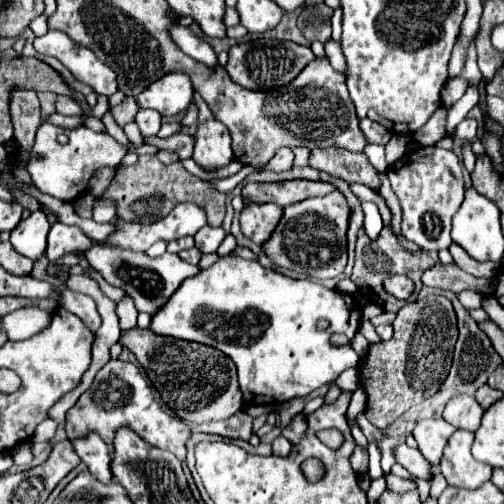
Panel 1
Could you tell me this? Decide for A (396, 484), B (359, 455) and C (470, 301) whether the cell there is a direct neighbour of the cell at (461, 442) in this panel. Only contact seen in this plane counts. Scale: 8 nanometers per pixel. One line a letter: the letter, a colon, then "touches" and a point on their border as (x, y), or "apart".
A: apart
B: apart
C: apart

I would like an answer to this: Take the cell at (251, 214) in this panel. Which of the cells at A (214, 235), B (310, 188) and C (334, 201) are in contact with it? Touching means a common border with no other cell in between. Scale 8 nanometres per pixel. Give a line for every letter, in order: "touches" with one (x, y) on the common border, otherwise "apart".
A: apart
B: touches (267, 202)
C: touches (274, 228)

